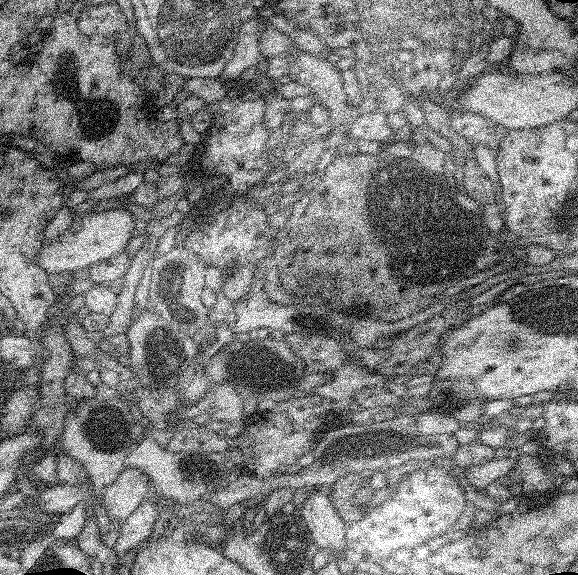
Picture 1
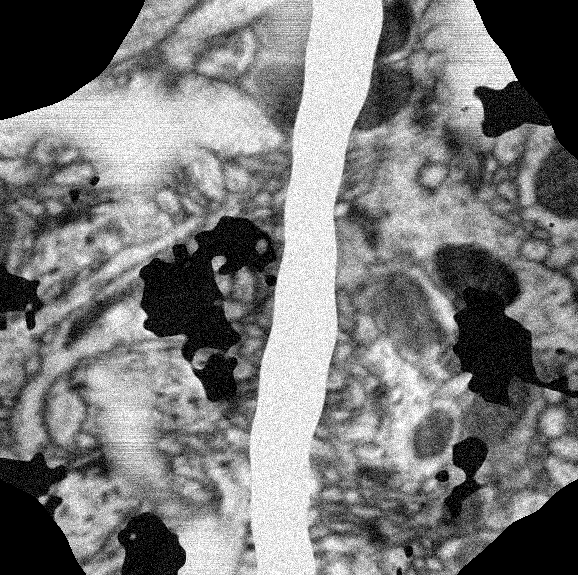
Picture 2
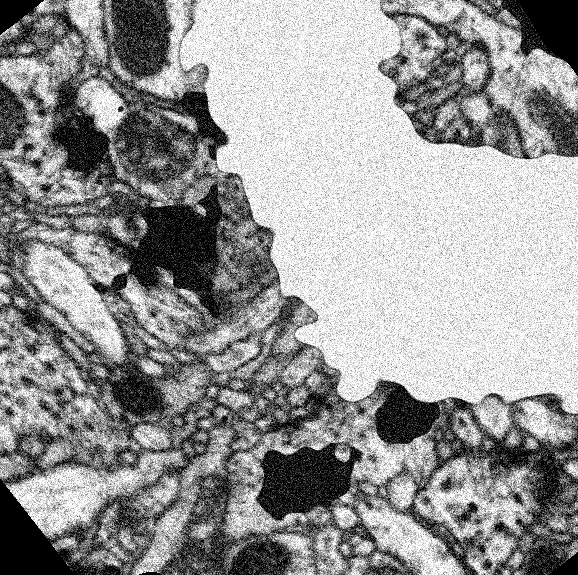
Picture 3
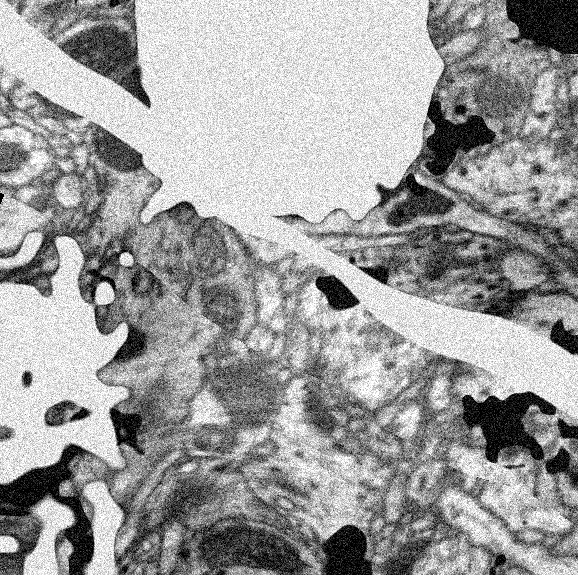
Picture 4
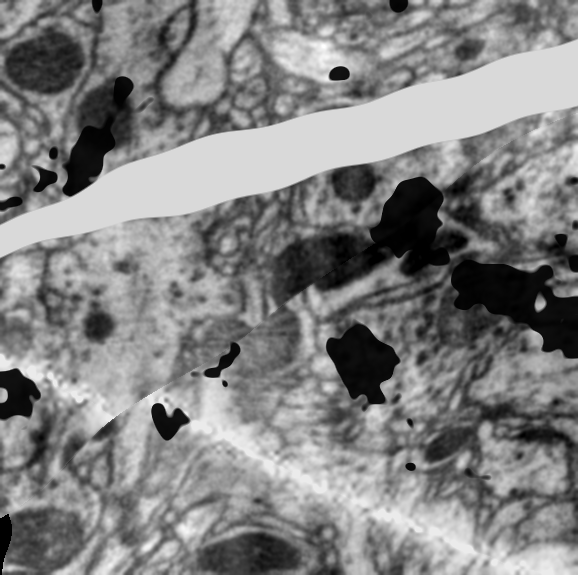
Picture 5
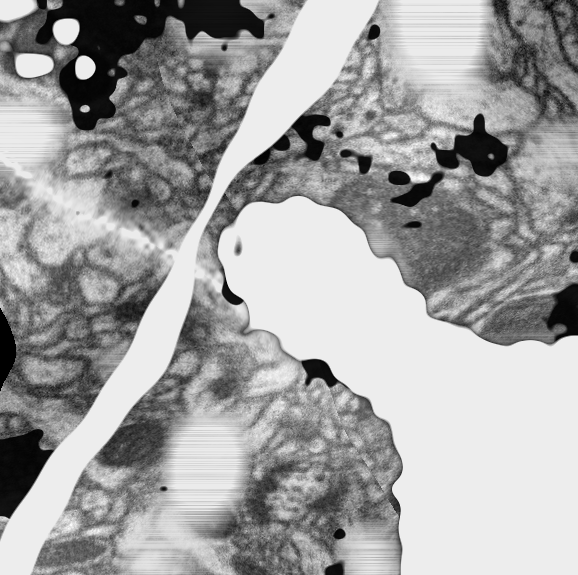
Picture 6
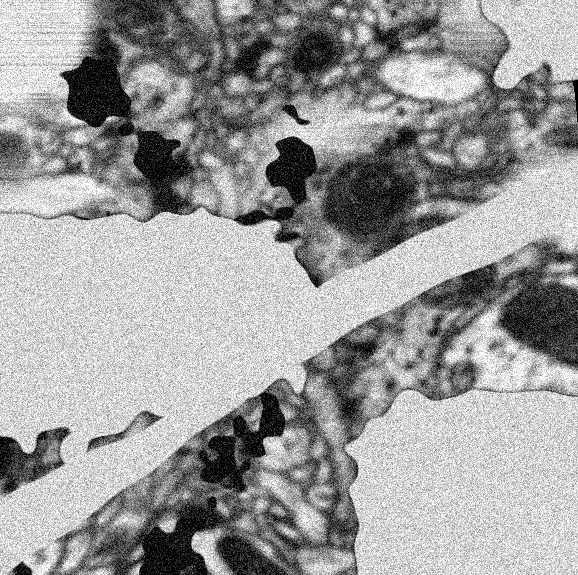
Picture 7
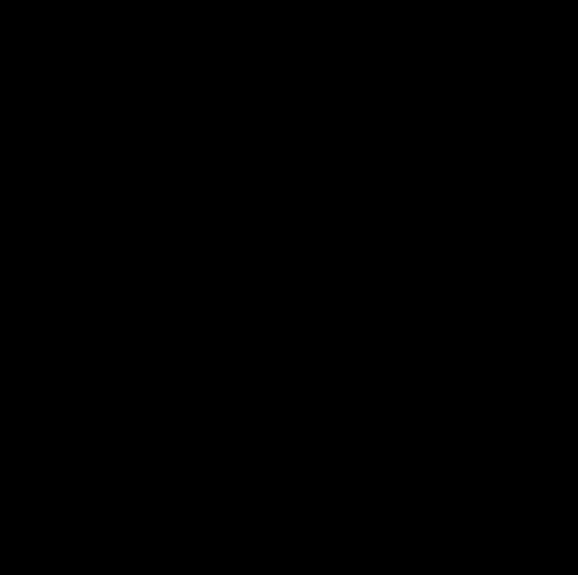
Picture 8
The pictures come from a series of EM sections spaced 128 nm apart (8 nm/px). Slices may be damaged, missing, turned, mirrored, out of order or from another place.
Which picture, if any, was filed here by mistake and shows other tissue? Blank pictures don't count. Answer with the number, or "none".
none

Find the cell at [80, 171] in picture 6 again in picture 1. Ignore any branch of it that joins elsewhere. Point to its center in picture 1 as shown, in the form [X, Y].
[129, 184]

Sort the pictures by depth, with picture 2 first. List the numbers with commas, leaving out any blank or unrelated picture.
2, 4, 5, 3, 7, 6, 1

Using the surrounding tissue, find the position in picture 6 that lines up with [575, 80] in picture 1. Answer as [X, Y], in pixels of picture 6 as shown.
[547, 88]

